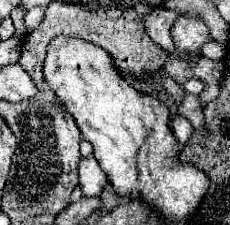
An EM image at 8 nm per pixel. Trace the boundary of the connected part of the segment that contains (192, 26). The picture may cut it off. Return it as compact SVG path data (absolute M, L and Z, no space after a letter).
M179 17L173 25L173 41L179 51L189 51L195 53L211 39L207 25L201 19L191 19L191 17Z

